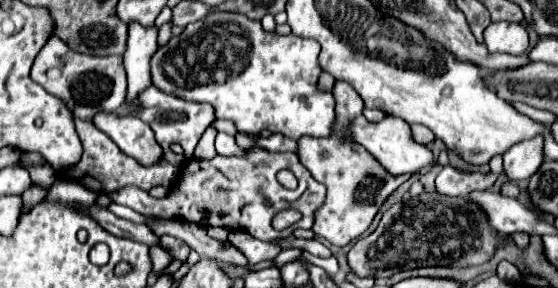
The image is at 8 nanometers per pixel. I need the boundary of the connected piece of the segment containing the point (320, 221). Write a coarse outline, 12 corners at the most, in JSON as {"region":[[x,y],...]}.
{"region":[[300,137],[326,185],[312,231],[344,247],[410,173],[392,175],[352,137]]}

